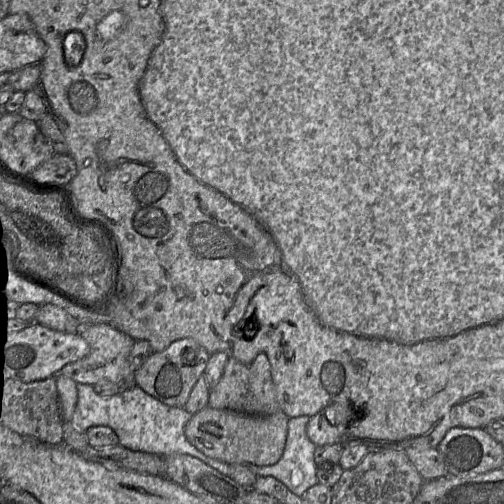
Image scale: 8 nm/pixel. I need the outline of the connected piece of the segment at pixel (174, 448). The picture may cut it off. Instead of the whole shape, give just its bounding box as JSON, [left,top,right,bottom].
[70,383,230,477]

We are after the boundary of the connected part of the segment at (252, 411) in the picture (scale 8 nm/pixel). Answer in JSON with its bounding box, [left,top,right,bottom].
[208,354,281,416]

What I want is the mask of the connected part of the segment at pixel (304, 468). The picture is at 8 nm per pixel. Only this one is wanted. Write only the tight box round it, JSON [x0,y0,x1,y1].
[249,416,318,496]

